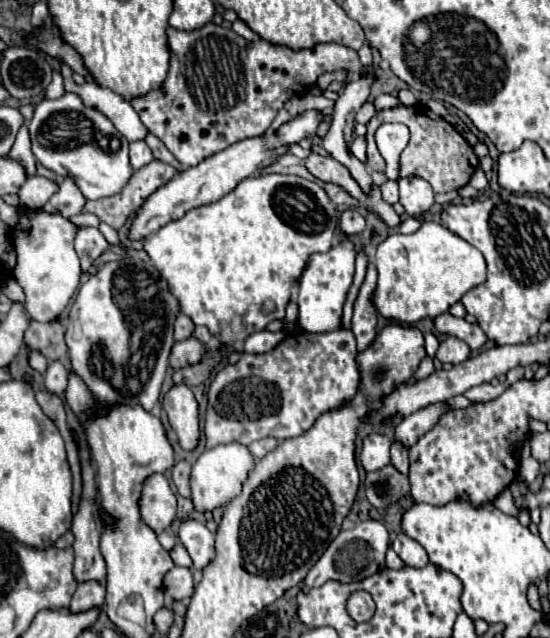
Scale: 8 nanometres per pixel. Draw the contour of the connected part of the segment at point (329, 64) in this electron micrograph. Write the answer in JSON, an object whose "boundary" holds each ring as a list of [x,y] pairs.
{"boundary":[[[208,23],[196,31],[178,31],[170,27],[168,43],[172,59],[162,91],[150,91],[146,97],[134,99],[132,107],[140,115],[146,129],[154,133],[186,167],[194,167],[206,157],[212,157],[214,153],[220,153],[222,149],[242,139],[262,137],[270,129],[274,117],[284,107],[284,103],[294,95],[304,95],[322,73],[340,69],[360,73],[362,69],[358,53],[338,43],[318,43],[310,49],[290,49],[286,45],[276,45],[264,39],[246,41],[244,37],[238,37],[238,33],[234,33],[232,29],[214,23]]]}

